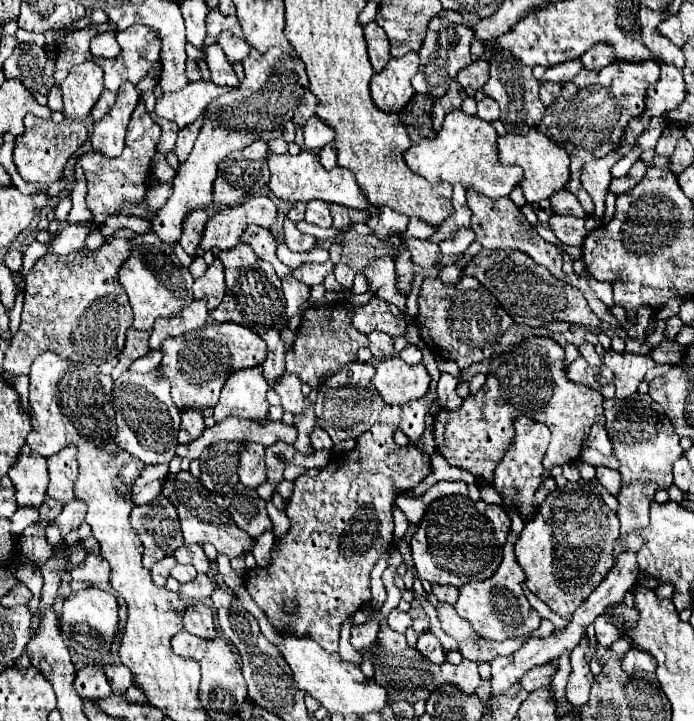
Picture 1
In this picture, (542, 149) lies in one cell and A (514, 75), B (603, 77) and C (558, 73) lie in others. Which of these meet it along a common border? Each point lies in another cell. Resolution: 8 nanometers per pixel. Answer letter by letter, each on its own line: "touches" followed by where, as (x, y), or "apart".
A: touches (523, 133)
B: touches (553, 141)
C: apart

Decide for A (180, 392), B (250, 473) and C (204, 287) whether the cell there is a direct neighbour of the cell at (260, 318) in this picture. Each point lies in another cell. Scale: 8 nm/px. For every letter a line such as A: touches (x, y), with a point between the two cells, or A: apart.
A: touches (238, 325)
B: apart
C: touches (224, 283)

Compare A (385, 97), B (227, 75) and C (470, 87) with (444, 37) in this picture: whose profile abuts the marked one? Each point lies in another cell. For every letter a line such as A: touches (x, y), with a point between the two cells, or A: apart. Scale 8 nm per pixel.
A: touches (414, 74)
B: apart
C: touches (463, 68)

